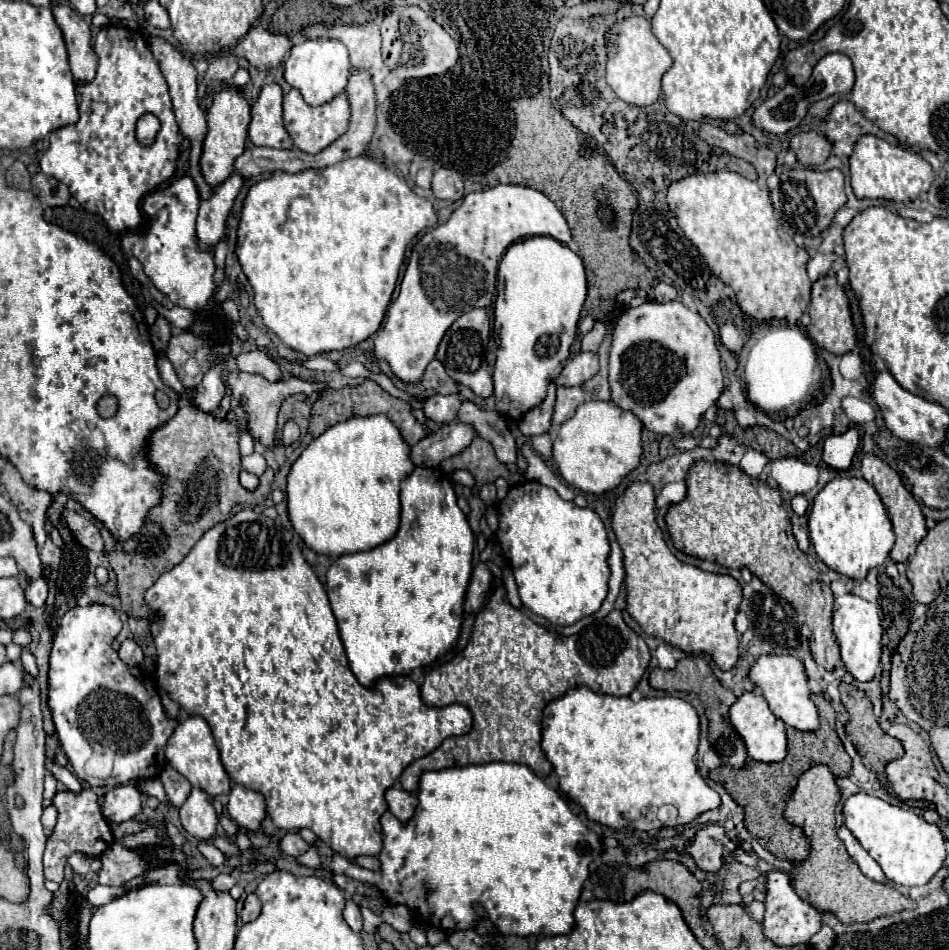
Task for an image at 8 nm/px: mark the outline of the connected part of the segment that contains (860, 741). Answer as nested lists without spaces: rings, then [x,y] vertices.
[[[840,683],[840,699],[842,699],[842,705],[844,705],[846,711],[848,711],[848,717],[850,717],[848,723],[846,723],[846,735],[848,735],[848,739],[850,739],[850,741],[854,743],[854,747],[858,749],[858,753],[860,753],[860,757],[862,757],[862,763],[864,763],[866,767],[870,767],[872,771],[876,771],[876,775],[880,775],[880,783],[882,783],[882,785],[884,785],[884,783],[888,785],[884,767],[886,767],[888,761],[898,759],[900,755],[904,755],[904,749],[902,749],[900,741],[894,739],[894,737],[890,737],[890,735],[886,735],[886,733],[880,729],[880,725],[878,725],[878,721],[876,721],[876,717],[874,717],[874,713],[872,713],[872,703],[870,703],[870,699],[864,695],[864,691],[856,689],[854,685]]]

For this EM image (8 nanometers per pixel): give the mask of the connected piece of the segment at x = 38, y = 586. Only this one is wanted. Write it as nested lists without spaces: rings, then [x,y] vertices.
[[[42,577],[32,581],[26,587],[26,601],[32,603],[34,607],[42,607],[44,601],[46,601],[46,595],[48,595],[48,587],[46,587],[46,581]]]

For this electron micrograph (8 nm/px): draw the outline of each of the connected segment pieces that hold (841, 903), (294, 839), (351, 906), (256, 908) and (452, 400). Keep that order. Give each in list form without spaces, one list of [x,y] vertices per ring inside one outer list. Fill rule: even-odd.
[[[814,765],[800,775],[798,785],[792,791],[792,797],[786,803],[784,817],[792,825],[800,827],[812,845],[808,859],[798,863],[790,873],[790,885],[796,891],[796,895],[820,911],[830,911],[842,923],[854,923],[854,921],[864,923],[880,915],[894,915],[898,911],[914,909],[916,907],[914,899],[902,895],[898,889],[886,883],[868,879],[850,859],[844,843],[836,835],[834,809],[838,801],[840,801],[840,789],[836,785],[834,775],[826,765]]]
[[[286,833],[282,839],[280,839],[280,847],[286,855],[292,855],[292,857],[298,857],[302,855],[304,851],[308,851],[308,843],[298,835],[298,833]]]
[[[352,899],[346,901],[346,907],[344,907],[344,919],[346,919],[346,923],[352,927],[352,931],[356,931],[356,933],[362,931],[362,915],[360,915],[360,907],[358,907]]]
[[[250,893],[248,897],[246,897],[246,901],[244,901],[244,909],[242,909],[242,913],[240,913],[240,917],[242,917],[242,921],[244,923],[248,923],[248,921],[252,921],[252,919],[256,919],[258,915],[260,915],[260,899],[254,895],[254,893]]]
[[[456,393],[452,395],[432,395],[422,403],[422,409],[426,413],[426,417],[434,423],[450,423],[456,419],[458,409],[460,409],[462,401],[458,399]]]

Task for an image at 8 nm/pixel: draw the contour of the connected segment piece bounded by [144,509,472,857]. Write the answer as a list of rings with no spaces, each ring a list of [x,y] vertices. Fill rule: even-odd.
[[[242,509],[242,511],[234,513],[234,515],[230,515],[226,521],[222,521],[222,523],[210,527],[210,529],[200,537],[200,541],[190,549],[190,553],[184,557],[184,561],[180,561],[180,563],[174,565],[170,571],[166,571],[166,573],[162,573],[162,575],[158,577],[158,581],[146,591],[144,601],[146,601],[146,605],[156,613],[156,619],[150,621],[150,633],[152,633],[152,637],[154,637],[156,655],[158,655],[158,671],[156,671],[156,675],[158,675],[158,685],[168,693],[168,697],[170,697],[172,701],[176,701],[176,703],[180,705],[182,713],[186,713],[186,715],[198,715],[198,717],[202,717],[202,719],[208,723],[208,727],[212,729],[212,735],[214,735],[214,739],[216,739],[216,747],[218,747],[218,751],[220,751],[220,761],[222,761],[226,773],[230,775],[230,779],[232,779],[234,783],[244,785],[244,787],[248,787],[248,789],[254,789],[254,791],[258,791],[258,793],[262,793],[262,795],[266,797],[268,815],[272,817],[272,821],[274,821],[276,827],[280,827],[280,829],[284,829],[284,831],[298,831],[298,829],[302,829],[302,827],[308,827],[308,829],[312,829],[312,831],[318,835],[320,841],[324,841],[326,845],[330,845],[330,847],[332,847],[336,853],[340,853],[340,855],[346,855],[346,857],[354,857],[354,855],[378,855],[378,853],[380,853],[380,847],[382,847],[380,815],[386,811],[384,791],[394,785],[394,781],[398,779],[400,771],[402,771],[408,763],[412,763],[412,759],[418,759],[420,755],[428,755],[428,751],[434,751],[446,737],[450,737],[450,735],[464,735],[464,733],[468,733],[468,731],[472,729],[472,715],[470,715],[470,711],[468,711],[464,705],[460,705],[460,703],[446,705],[446,707],[428,707],[428,705],[424,705],[424,701],[420,699],[418,685],[416,685],[410,677],[406,677],[406,675],[382,677],[382,679],[378,679],[378,681],[376,681],[374,685],[370,685],[370,687],[364,687],[364,685],[358,683],[358,679],[354,677],[354,673],[352,673],[350,667],[348,667],[348,659],[346,659],[344,649],[342,649],[342,641],[340,641],[340,635],[338,635],[336,617],[334,617],[334,613],[332,613],[332,609],[330,609],[328,595],[326,595],[322,583],[318,581],[318,577],[314,575],[314,571],[310,569],[310,565],[306,563],[306,559],[304,559],[304,555],[302,555],[302,551],[300,551],[300,545],[294,541],[294,535],[292,535],[288,529],[284,529],[284,527],[280,525],[280,521],[268,519],[266,515],[256,513],[254,509]]]

